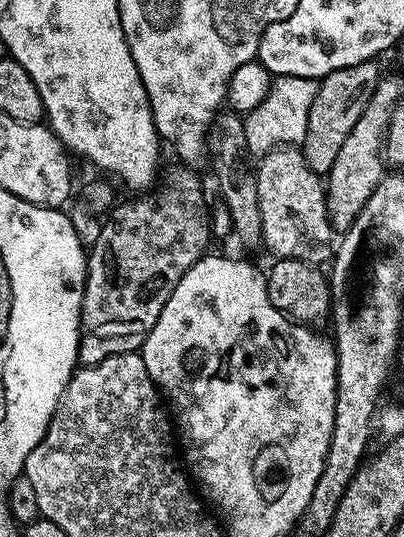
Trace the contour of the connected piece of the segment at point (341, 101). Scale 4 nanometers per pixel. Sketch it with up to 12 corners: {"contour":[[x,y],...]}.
{"contour":[[376,60],[320,78],[306,161],[328,174],[383,70]]}

